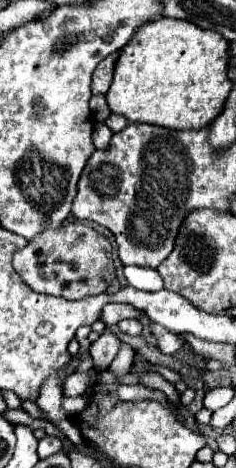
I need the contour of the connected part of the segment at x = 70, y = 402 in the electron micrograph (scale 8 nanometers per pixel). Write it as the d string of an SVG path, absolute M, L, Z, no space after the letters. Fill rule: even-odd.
M64 396L64 402L62 402L64 412L68 412L68 414L80 414L86 408L86 404L88 404L88 400L84 396L78 396L78 398L66 398Z

